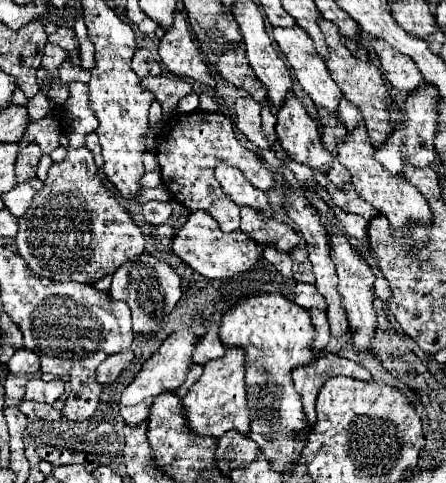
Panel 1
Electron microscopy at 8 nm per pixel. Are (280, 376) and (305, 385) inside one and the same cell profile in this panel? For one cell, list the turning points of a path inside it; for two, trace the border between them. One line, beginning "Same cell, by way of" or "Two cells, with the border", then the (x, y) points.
Two cells, with the border (307, 425), (306, 416), (303, 414), (303, 405), (301, 402), (301, 397), (295, 390), (291, 374), (296, 367), (310, 364), (314, 360), (315, 352)

